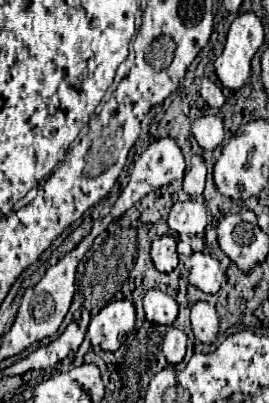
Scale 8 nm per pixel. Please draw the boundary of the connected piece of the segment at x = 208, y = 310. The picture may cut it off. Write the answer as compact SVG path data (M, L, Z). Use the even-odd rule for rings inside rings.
M196 302L192 306L192 332L200 342L214 342L218 334L218 314L212 304L208 302Z

